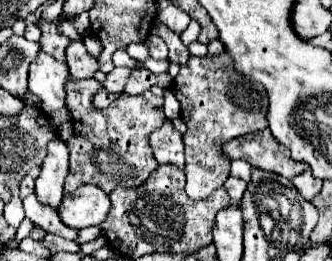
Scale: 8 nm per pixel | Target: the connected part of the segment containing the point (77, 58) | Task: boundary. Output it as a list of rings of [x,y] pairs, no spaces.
[[[73,42],[67,46],[67,66],[71,80],[91,78],[99,70],[97,58],[91,56],[85,46],[73,46]]]

